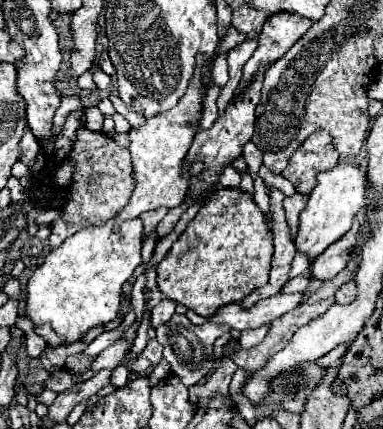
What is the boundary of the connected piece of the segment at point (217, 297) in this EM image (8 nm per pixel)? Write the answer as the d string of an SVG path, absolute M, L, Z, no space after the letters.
M219 188L209 202L199 210L199 214L189 222L187 230L172 245L165 260L157 266L157 288L159 292L185 308L207 318L213 316L219 308L241 302L253 290L261 288L269 280L269 262L273 256L273 238L271 230L265 224L265 216L253 202L253 198L239 188Z

